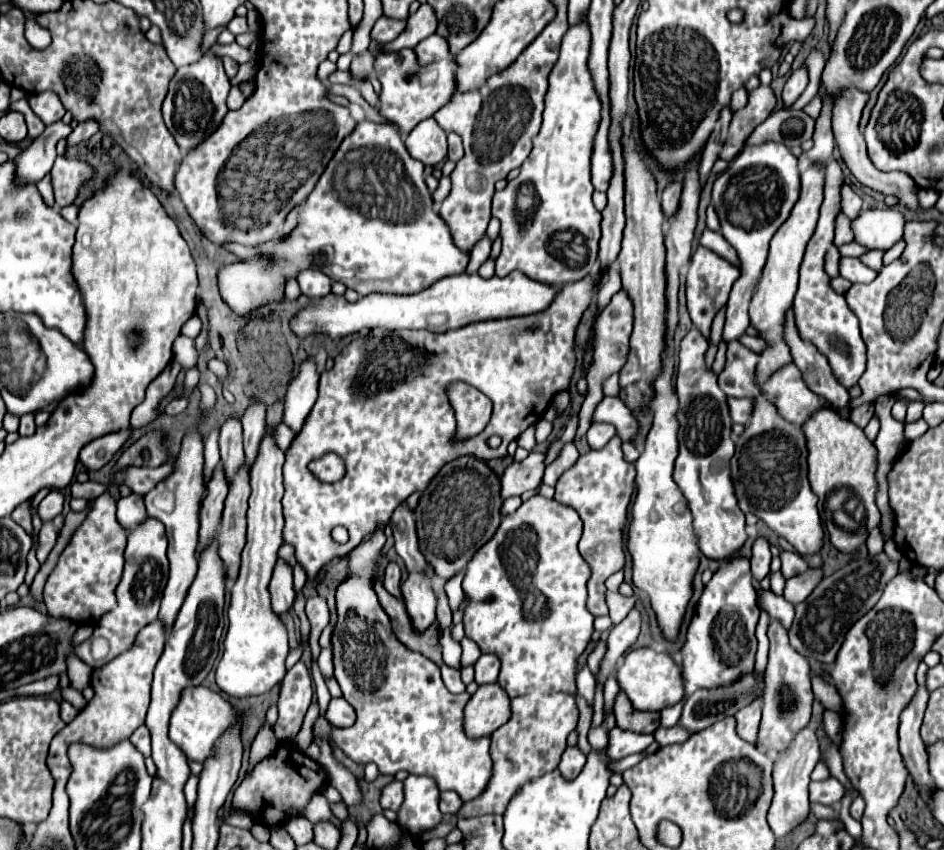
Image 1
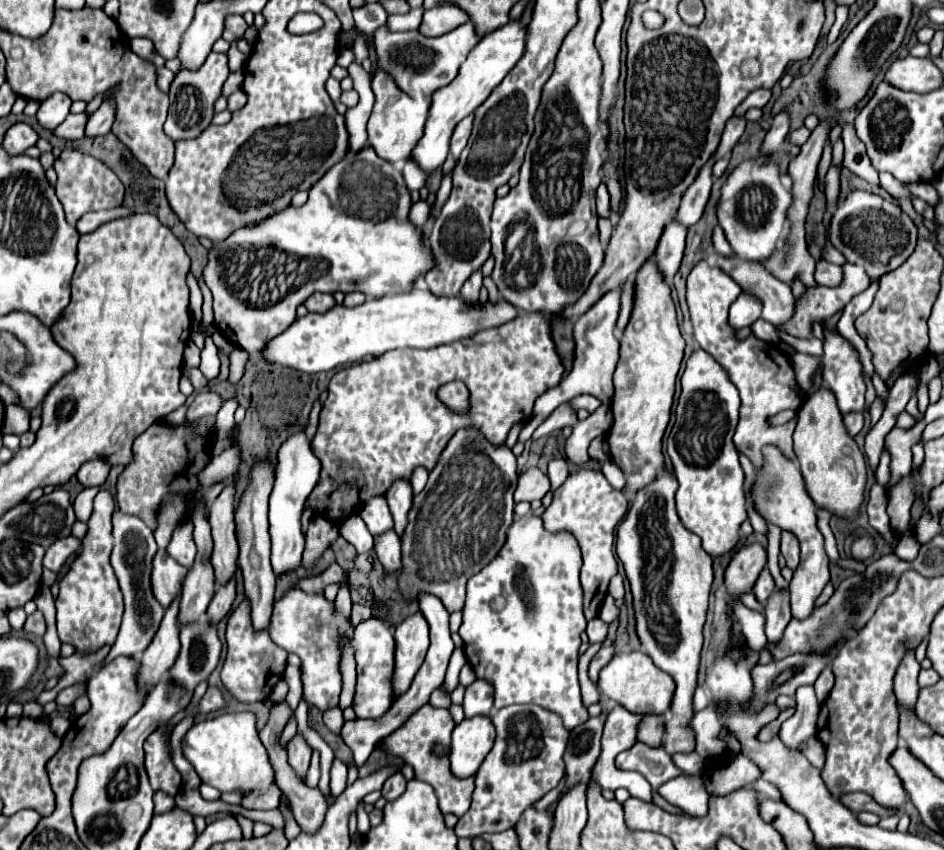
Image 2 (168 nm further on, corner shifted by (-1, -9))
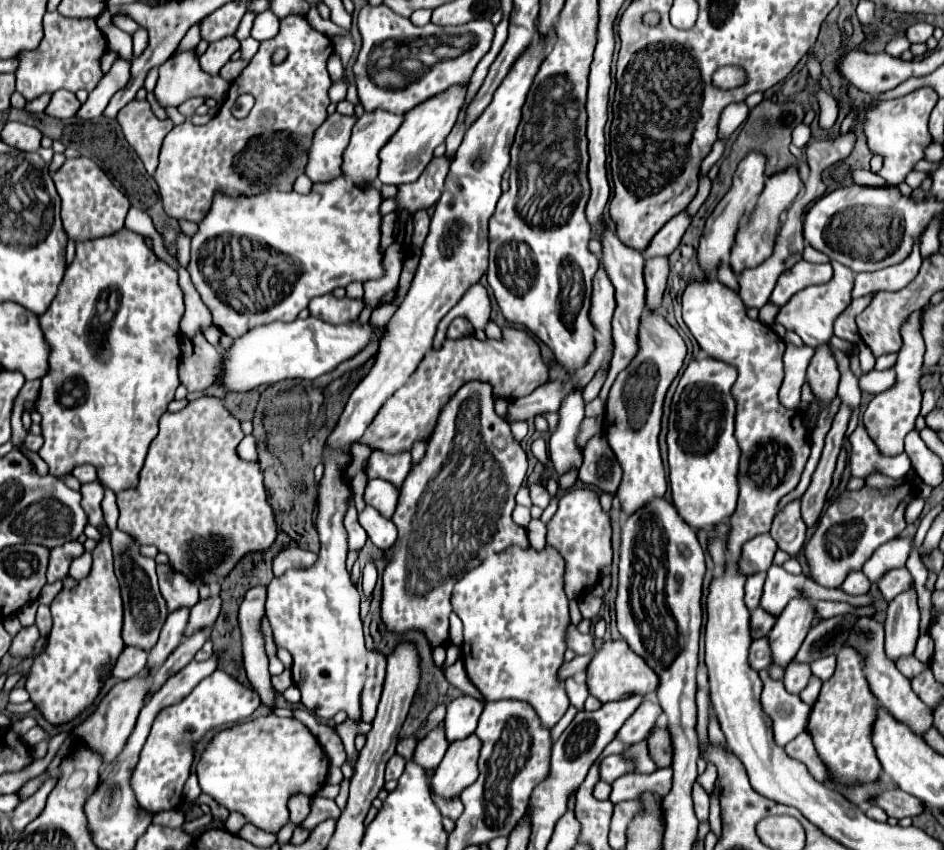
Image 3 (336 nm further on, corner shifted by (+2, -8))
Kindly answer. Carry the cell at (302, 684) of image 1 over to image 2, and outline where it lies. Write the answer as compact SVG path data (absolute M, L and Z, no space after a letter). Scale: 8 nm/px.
M297 732L287 742L287 754L289 754L289 764L295 768L295 772L303 780L305 772L307 772L307 766L309 766L309 758L311 758L311 746L307 744L307 740L301 732Z

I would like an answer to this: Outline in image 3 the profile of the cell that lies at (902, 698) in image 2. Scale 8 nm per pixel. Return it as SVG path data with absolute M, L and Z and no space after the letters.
M912 585L906 593L888 601L886 617L886 655L896 661L902 655L912 655L918 641L920 609L916 603L916 587Z

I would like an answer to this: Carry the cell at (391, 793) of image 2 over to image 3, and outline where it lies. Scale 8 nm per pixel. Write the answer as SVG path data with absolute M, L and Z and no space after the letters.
M394 753L394 755L390 757L390 761L386 763L386 781L400 779L400 775L402 775L402 771L404 771L404 763L406 763L406 759L404 759L402 755Z

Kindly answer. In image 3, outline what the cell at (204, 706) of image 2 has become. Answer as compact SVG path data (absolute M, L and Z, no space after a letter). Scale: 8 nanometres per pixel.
M216 669L212 675L202 679L186 699L176 705L160 709L156 715L150 735L138 757L138 765L132 769L130 787L134 789L138 807L148 813L178 809L184 801L182 789L190 775L194 745L210 731L228 723L240 723L260 707L260 697L254 689L242 685L232 675Z

